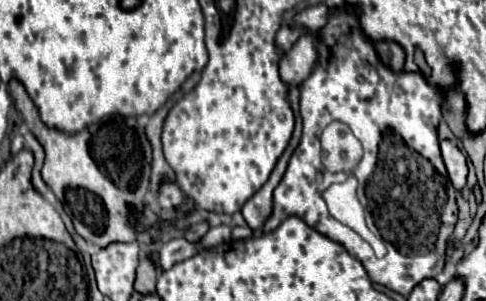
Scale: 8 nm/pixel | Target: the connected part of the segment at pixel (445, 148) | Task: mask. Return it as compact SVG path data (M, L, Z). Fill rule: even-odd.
M440 141L440 151L442 151L444 165L448 169L448 177L454 185L454 189L460 191L466 185L466 175L468 175L466 155L456 145L452 145L450 141Z

